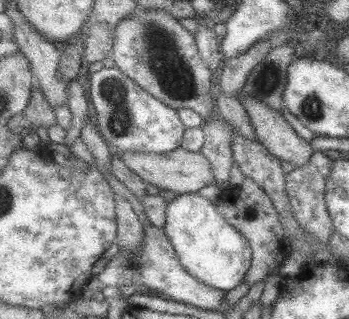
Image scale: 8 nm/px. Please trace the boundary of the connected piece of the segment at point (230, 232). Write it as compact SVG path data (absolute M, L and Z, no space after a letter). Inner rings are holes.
M198 192L177 194L167 202L163 232L179 256L180 264L200 283L224 293L240 285L250 267L252 253L248 240Z

